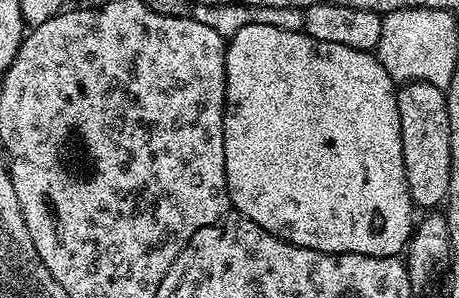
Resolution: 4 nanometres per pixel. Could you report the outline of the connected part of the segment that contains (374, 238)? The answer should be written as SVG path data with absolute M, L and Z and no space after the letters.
M244 25L240 33L236 33L228 40L226 49L226 111L222 115L222 128L224 129L224 165L226 166L226 184L230 194L230 202L233 210L237 214L248 217L256 221L256 225L263 227L268 233L288 241L292 245L300 245L304 249L316 249L329 255L371 255L372 257L388 257L389 255L398 257L407 250L410 236L416 230L416 208L414 202L410 200L408 193L408 181L406 180L406 170L404 169L404 153L402 152L402 138L400 137L400 109L398 108L398 93L394 79L384 69L384 65L378 59L377 54L360 49L348 49L348 45L332 45L332 41L316 41L312 36L302 31L285 31L276 29L272 25Z

